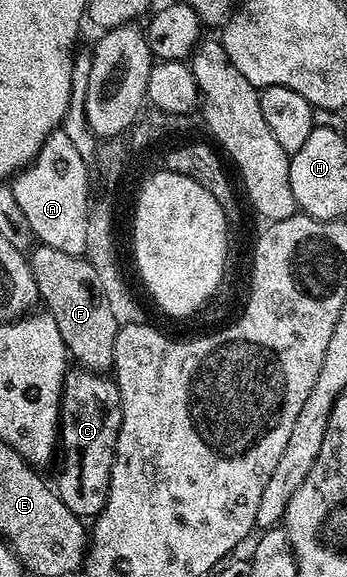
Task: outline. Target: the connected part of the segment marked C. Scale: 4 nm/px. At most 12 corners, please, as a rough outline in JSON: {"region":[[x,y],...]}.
{"region":[[67,369],[56,489],[77,518],[108,500],[118,384]]}

